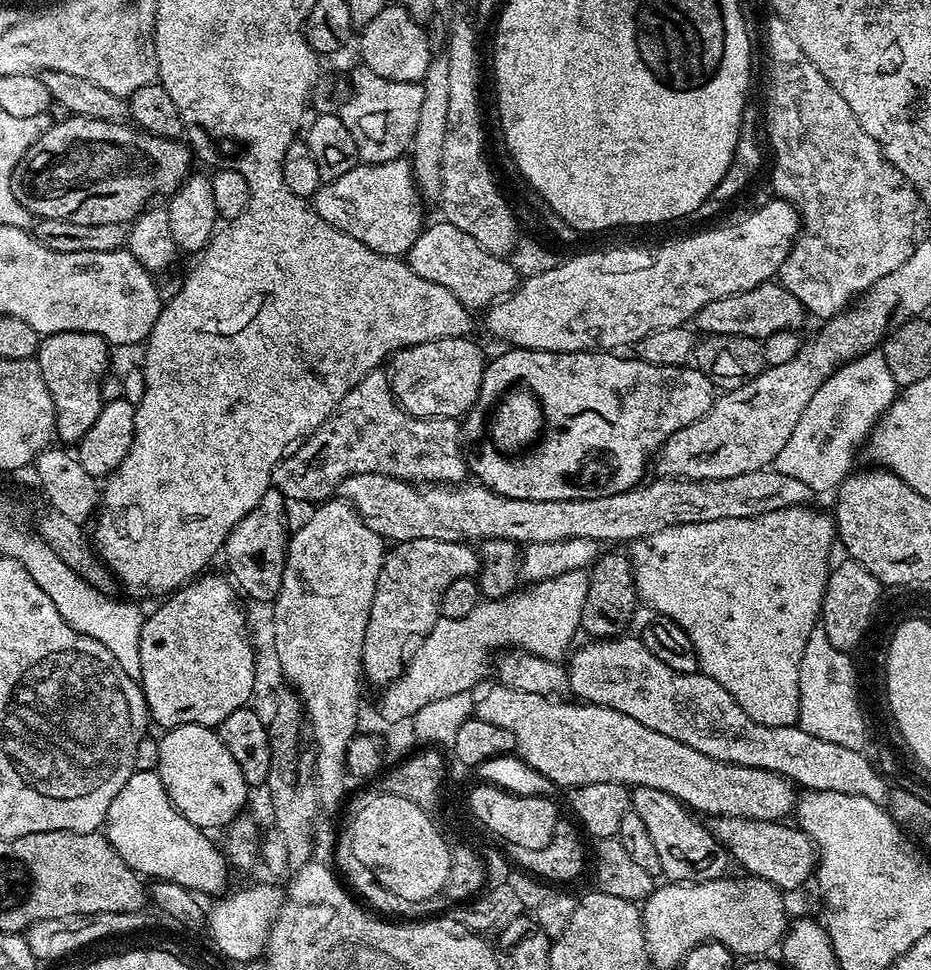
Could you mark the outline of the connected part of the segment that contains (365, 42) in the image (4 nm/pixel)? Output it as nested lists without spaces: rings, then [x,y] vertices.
[[[395,2],[389,3],[382,14],[377,14],[359,33],[363,67],[394,82],[423,81],[434,58],[434,51],[428,45],[428,36],[424,32],[427,32],[425,25],[414,22],[414,18],[410,18],[410,14],[406,14],[406,10],[399,8]]]

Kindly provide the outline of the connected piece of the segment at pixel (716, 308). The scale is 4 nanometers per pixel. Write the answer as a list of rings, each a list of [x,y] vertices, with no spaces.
[[[765,282],[750,290],[706,302],[706,306],[702,306],[694,318],[694,328],[697,333],[709,336],[749,336],[763,342],[768,336],[780,331],[799,329],[804,319],[804,305],[798,302],[798,298],[794,298],[794,294],[790,294],[790,290],[778,282]]]

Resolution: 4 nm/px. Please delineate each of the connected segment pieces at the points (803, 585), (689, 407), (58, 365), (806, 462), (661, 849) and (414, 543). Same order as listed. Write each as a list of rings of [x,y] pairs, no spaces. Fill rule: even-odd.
[[[801,506],[799,508],[779,508],[773,512],[767,512],[761,516],[751,516],[750,518],[718,518],[712,522],[694,522],[693,524],[675,524],[674,526],[666,526],[665,528],[659,528],[656,532],[649,533],[643,539],[637,539],[631,541],[630,548],[630,559],[632,562],[632,575],[636,578],[636,594],[641,601],[644,600],[649,604],[650,607],[656,611],[665,620],[672,620],[678,626],[682,626],[682,630],[686,630],[686,634],[690,638],[690,642],[694,646],[696,651],[696,663],[699,671],[705,676],[714,678],[714,682],[718,682],[718,686],[722,686],[728,691],[734,698],[734,702],[738,702],[738,706],[742,706],[742,710],[746,710],[746,714],[754,722],[758,722],[762,726],[767,728],[790,728],[793,727],[800,719],[800,667],[802,666],[802,654],[806,650],[806,642],[810,638],[810,634],[818,626],[820,619],[820,607],[824,601],[824,591],[826,590],[826,582],[828,581],[828,574],[830,571],[830,563],[828,559],[832,556],[832,544],[834,548],[834,541],[837,539],[836,525],[833,517],[828,516],[824,512],[819,512],[818,509],[812,508],[813,506]]]
[[[512,348],[504,350],[501,356],[496,356],[487,361],[484,369],[484,377],[482,378],[482,386],[480,387],[480,397],[476,400],[476,408],[482,410],[487,408],[491,410],[490,416],[498,416],[496,406],[506,406],[508,396],[528,396],[530,400],[536,400],[538,409],[538,420],[542,427],[537,431],[536,437],[528,438],[520,444],[514,444],[510,448],[510,454],[520,452],[520,456],[512,454],[510,457],[516,462],[512,464],[499,464],[495,458],[484,460],[477,466],[476,472],[479,483],[485,488],[491,488],[500,496],[505,496],[511,500],[589,500],[590,498],[602,498],[610,494],[622,494],[626,490],[637,487],[645,479],[644,471],[649,471],[650,461],[659,453],[662,445],[667,442],[672,435],[678,430],[682,430],[686,426],[690,426],[690,422],[694,422],[698,418],[702,418],[712,409],[714,403],[714,385],[699,368],[695,366],[681,366],[678,368],[667,368],[666,366],[654,366],[642,362],[639,358],[631,358],[620,356],[624,354],[613,354],[608,350],[597,350],[594,352],[538,352],[535,348]]]
[[[53,332],[41,339],[34,359],[40,365],[46,390],[50,390],[50,398],[54,402],[54,436],[61,445],[72,446],[79,442],[103,410],[106,401],[102,398],[102,382],[110,372],[108,351],[108,341],[94,332]]]
[[[883,351],[866,352],[840,365],[822,386],[818,386],[818,394],[810,398],[810,406],[806,406],[802,418],[798,418],[790,442],[786,442],[778,454],[775,471],[790,474],[790,478],[798,478],[798,482],[806,482],[813,493],[831,493],[853,471],[852,459],[860,439],[871,433],[897,395],[898,386],[894,374],[890,374],[890,366],[886,366]]]
[[[636,786],[631,789],[631,811],[642,818],[650,838],[654,842],[661,873],[672,882],[695,882],[718,880],[725,875],[730,865],[727,850],[712,836],[707,823],[702,824],[681,800],[676,800],[654,786]]]
[[[414,538],[393,543],[384,553],[382,570],[378,574],[374,602],[366,622],[366,638],[362,642],[363,675],[372,684],[387,686],[392,684],[404,672],[404,665],[412,658],[413,652],[430,634],[440,616],[442,590],[463,576],[475,577],[480,571],[480,558],[475,547],[459,540],[439,540],[438,538]]]

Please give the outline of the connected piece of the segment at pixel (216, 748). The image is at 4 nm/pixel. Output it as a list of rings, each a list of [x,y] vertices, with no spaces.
[[[187,724],[177,728],[167,729],[159,737],[160,744],[160,765],[158,775],[164,784],[166,794],[176,807],[195,828],[213,830],[212,828],[223,829],[231,825],[232,821],[241,815],[250,800],[250,785],[242,778],[242,770],[238,770],[238,762],[230,758],[230,750],[220,741],[219,735],[213,729],[204,728],[201,724]]]

